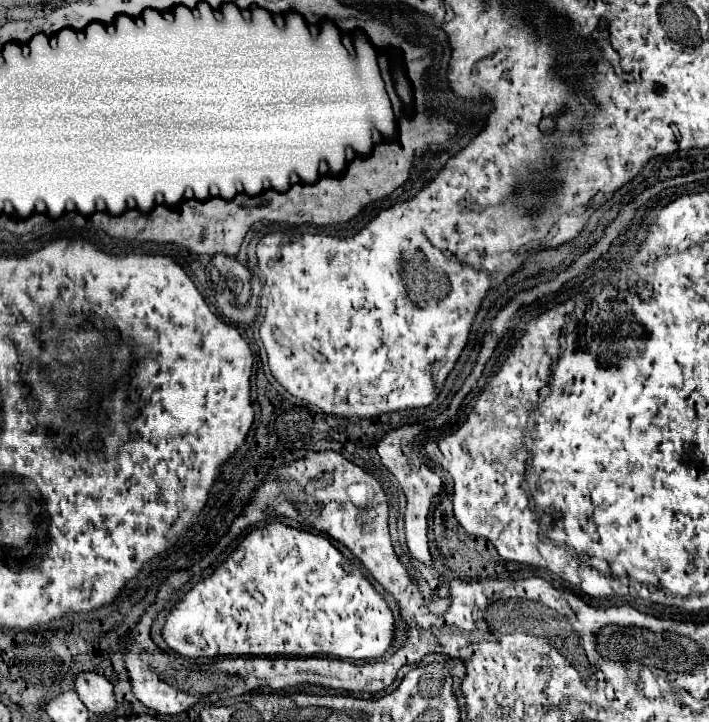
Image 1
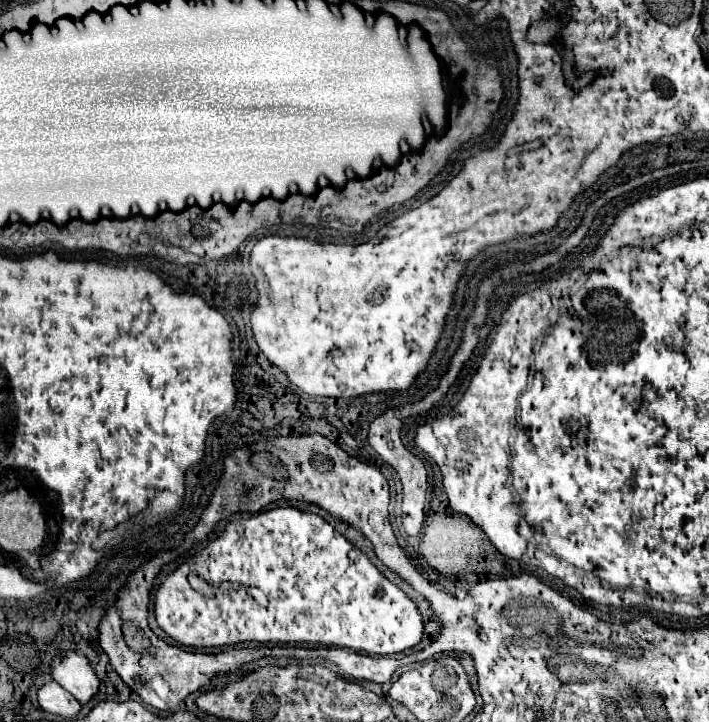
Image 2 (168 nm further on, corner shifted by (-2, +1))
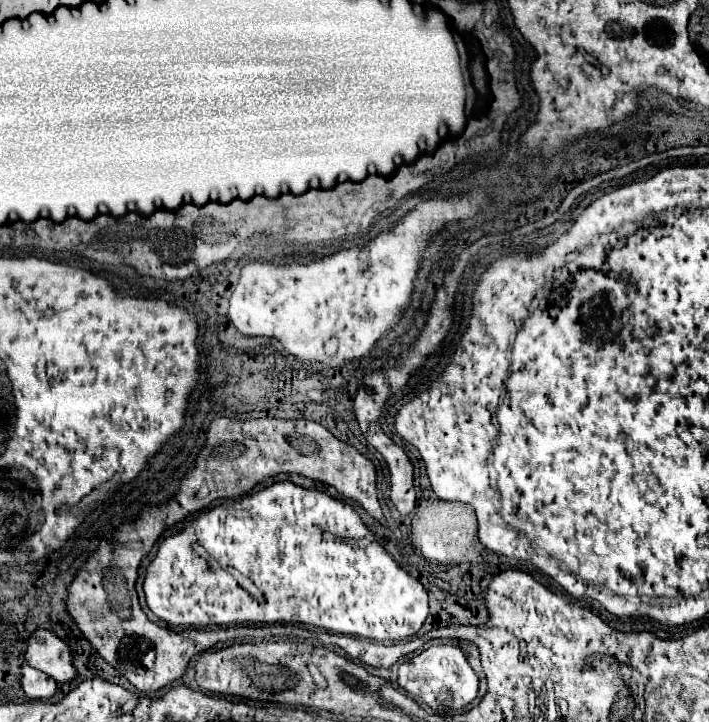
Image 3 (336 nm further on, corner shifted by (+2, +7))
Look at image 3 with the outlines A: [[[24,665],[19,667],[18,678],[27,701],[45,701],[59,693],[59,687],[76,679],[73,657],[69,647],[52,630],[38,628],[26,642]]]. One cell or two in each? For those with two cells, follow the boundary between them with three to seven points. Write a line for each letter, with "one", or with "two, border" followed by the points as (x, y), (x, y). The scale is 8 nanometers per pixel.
A: two, border (25, 663), (48, 674), (59, 686)

